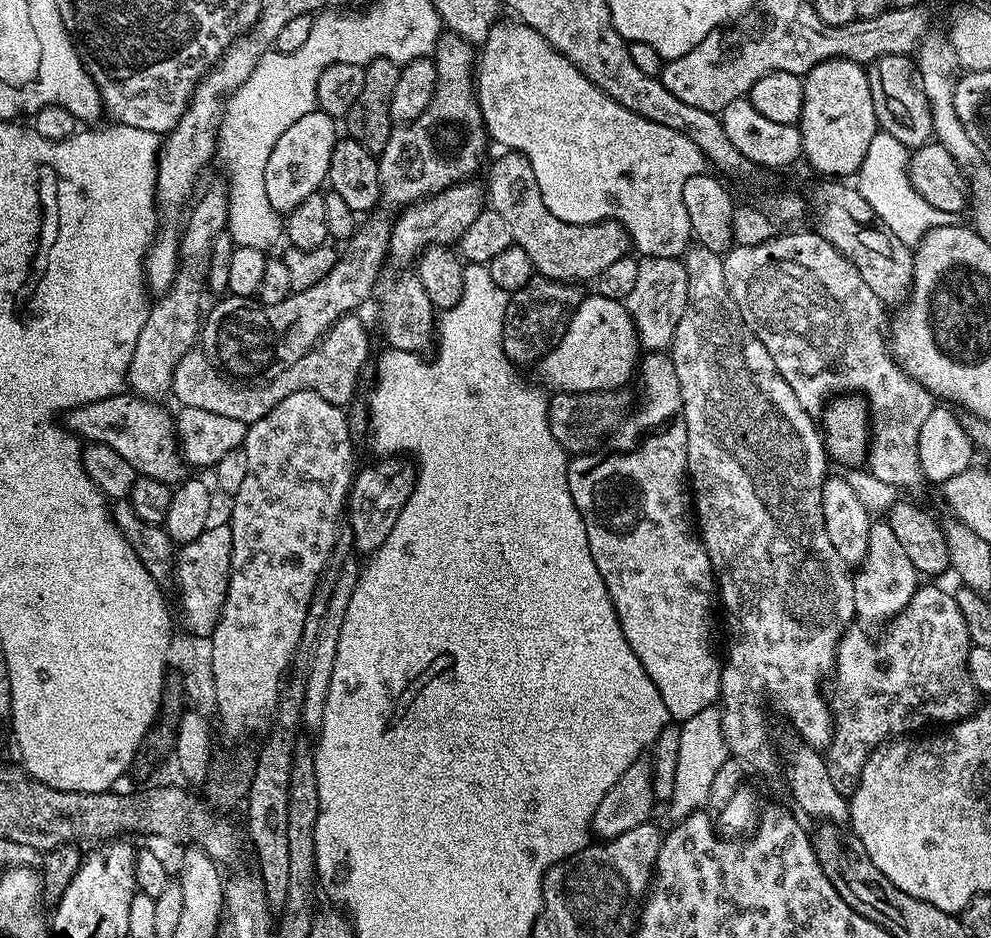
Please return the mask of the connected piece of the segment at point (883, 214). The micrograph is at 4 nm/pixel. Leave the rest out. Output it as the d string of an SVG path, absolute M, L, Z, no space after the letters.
M876 131L870 138L870 146L866 150L866 158L862 158L862 166L858 173L858 187L862 198L870 202L870 210L874 210L876 219L885 224L890 231L906 245L915 246L932 228L941 228L949 223L949 213L938 210L914 190L908 177L908 157L910 149L902 146L894 134Z

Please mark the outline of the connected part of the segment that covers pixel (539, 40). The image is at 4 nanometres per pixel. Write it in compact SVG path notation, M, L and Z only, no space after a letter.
M496 23L487 39L484 40L482 45L484 53L481 56L479 53L478 56L478 79L475 81L476 97L482 110L484 129L488 131L491 143L493 145L505 144L503 146L505 149L521 152L528 159L530 166L534 169L534 179L538 182L542 202L546 202L546 210L550 210L554 218L571 224L596 224L600 220L617 220L618 223L624 225L633 241L640 240L643 236L652 236L653 242L656 243L657 253L675 253L677 251L675 232L678 202L682 198L682 184L686 182L688 176L694 175L694 153L696 152L694 142L690 142L686 134L678 134L678 130L670 130L670 126L658 126L658 122L650 122L650 118L642 118L642 114L634 114L626 110L626 106L614 102L614 98L598 90L598 86L594 86L594 82L586 78L586 74L577 70L559 50L550 46L550 42L546 42L546 38L542 38L542 34L535 32L529 24L504 23Z

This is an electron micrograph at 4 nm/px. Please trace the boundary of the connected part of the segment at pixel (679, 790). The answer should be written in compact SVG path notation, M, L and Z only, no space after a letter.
M713 706L681 723L676 750L676 766L672 774L672 788L668 812L670 820L679 822L692 812L707 805L711 783L718 770L729 759L730 749L724 736L721 722L721 709Z

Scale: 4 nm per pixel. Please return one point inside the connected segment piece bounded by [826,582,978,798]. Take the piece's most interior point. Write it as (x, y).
(918, 671)

